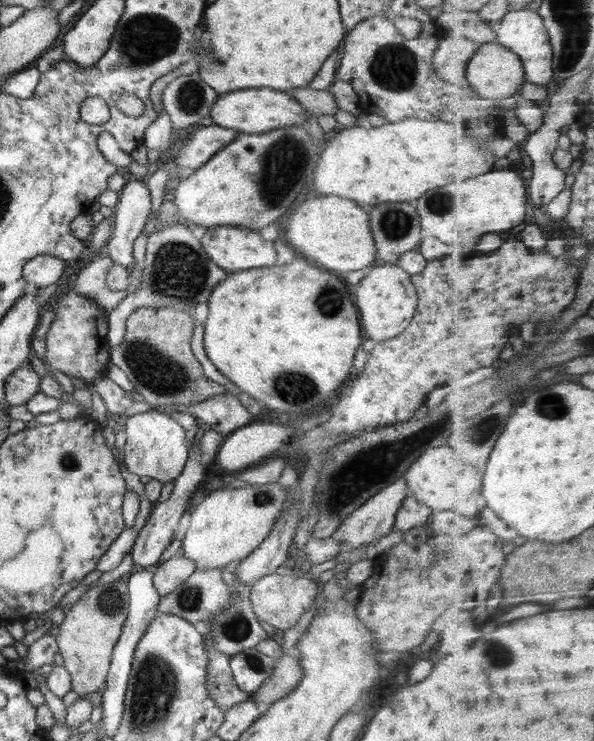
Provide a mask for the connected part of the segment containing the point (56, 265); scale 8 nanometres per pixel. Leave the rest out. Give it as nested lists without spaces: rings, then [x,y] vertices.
[[[38,255],[23,266],[24,280],[31,287],[44,288],[54,284],[64,274],[64,261],[50,255]]]

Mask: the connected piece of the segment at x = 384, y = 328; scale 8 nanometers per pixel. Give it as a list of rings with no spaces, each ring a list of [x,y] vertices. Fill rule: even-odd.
[[[397,264],[370,267],[365,277],[357,284],[355,298],[362,334],[377,342],[394,338],[404,328],[408,328],[416,314],[418,304],[418,296],[416,296],[416,289],[411,281],[411,274]]]

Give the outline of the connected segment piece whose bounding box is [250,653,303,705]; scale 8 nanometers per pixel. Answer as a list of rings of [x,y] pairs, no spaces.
[[[284,653],[277,659],[272,674],[256,692],[251,693],[250,699],[256,704],[264,702],[264,704],[272,705],[274,701],[292,692],[302,677],[303,672],[299,659]]]

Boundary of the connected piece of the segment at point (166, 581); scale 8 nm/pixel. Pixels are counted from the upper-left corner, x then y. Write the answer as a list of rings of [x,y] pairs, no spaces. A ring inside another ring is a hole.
[[[181,552],[158,565],[157,571],[152,573],[153,585],[161,597],[170,594],[197,570],[194,561],[183,556]]]

